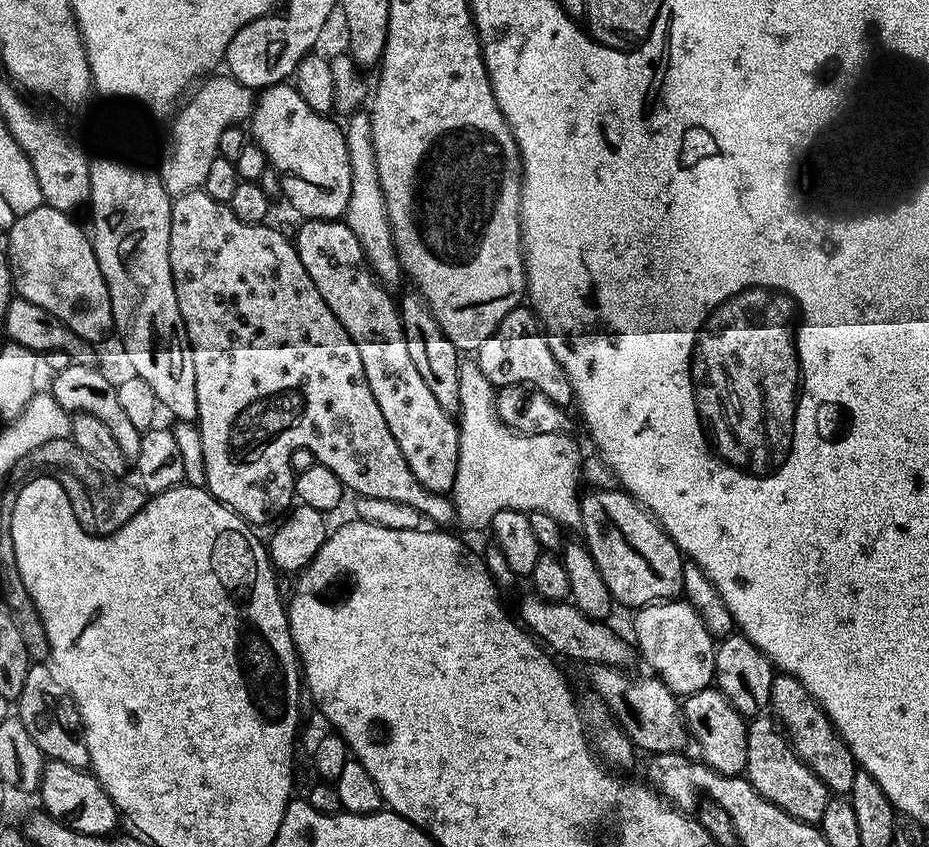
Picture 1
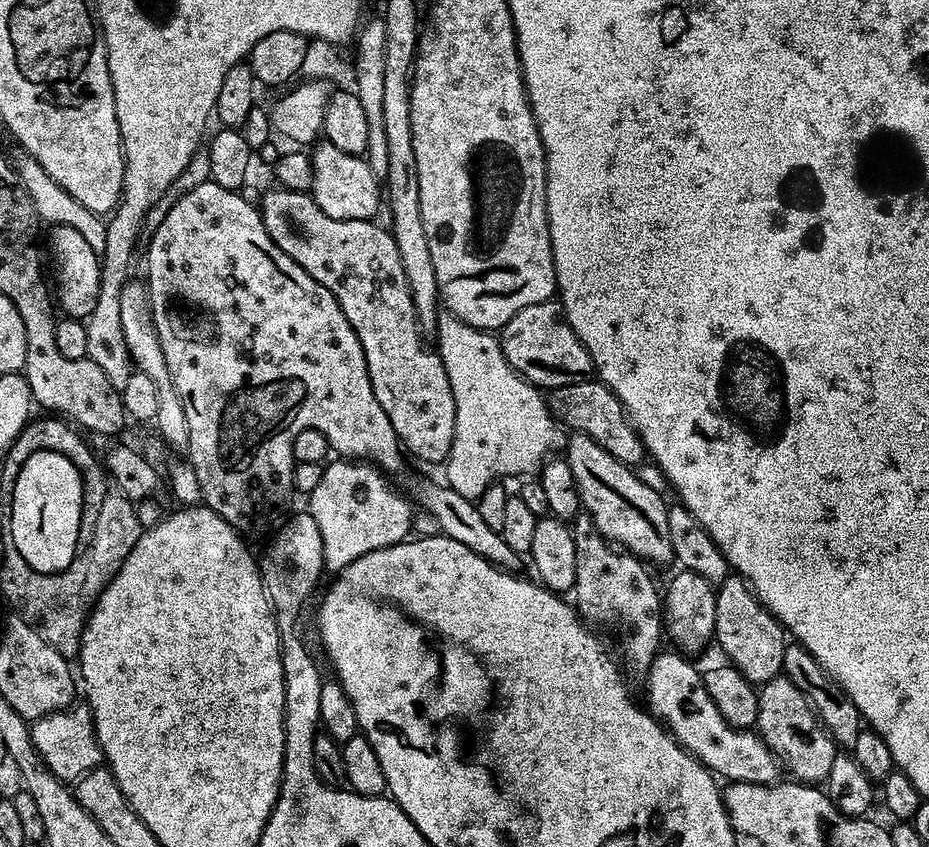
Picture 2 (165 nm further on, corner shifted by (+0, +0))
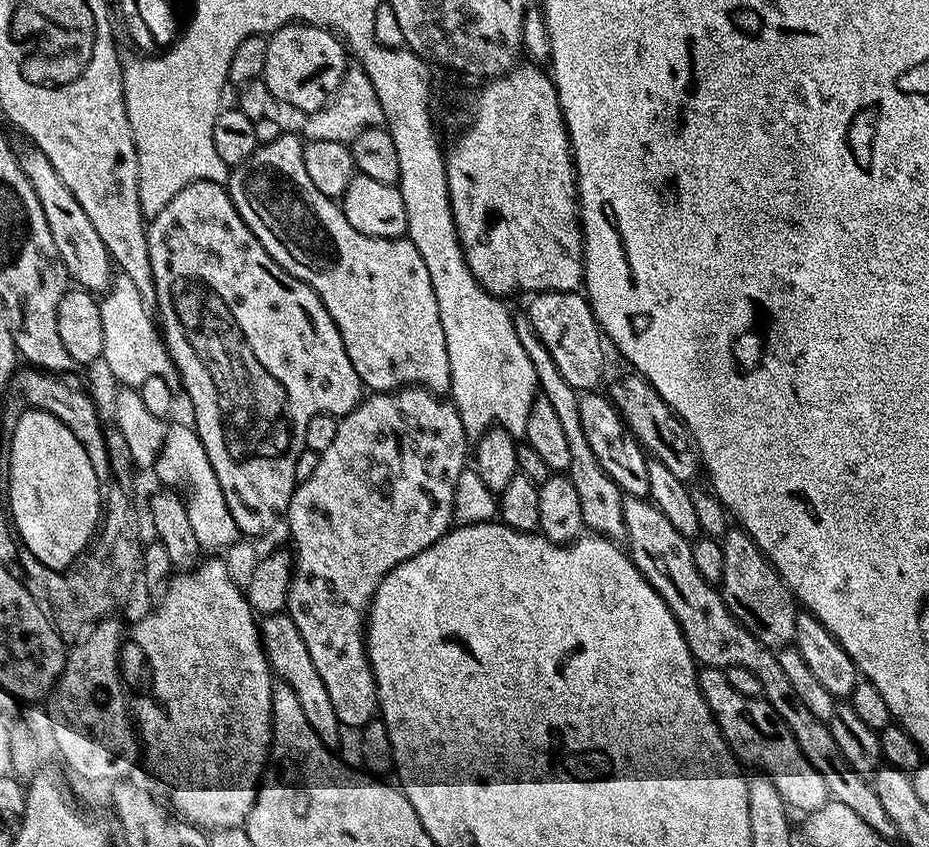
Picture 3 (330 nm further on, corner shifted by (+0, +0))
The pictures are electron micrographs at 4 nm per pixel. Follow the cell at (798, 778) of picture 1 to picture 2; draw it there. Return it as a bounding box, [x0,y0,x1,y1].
[755,675,838,786]

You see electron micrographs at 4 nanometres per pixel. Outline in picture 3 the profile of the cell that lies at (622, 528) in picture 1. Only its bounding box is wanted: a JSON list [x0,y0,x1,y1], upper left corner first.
[578,390,650,496]

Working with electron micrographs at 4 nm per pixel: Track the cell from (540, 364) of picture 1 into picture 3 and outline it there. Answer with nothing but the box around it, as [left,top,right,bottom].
[526,291,606,390]

